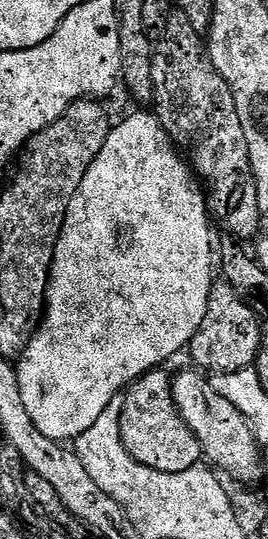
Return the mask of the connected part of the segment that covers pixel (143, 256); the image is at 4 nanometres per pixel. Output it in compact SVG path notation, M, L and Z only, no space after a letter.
M138 109L135 115L122 119L111 126L108 141L104 141L104 149L100 149L100 157L92 161L92 169L84 173L84 181L80 189L76 189L76 197L68 205L68 213L64 217L64 225L60 233L60 241L56 245L56 253L50 270L50 284L46 290L46 313L42 324L32 337L28 349L17 360L18 384L24 396L24 405L28 405L28 413L32 413L32 421L36 421L36 429L44 433L44 437L59 441L73 441L84 433L84 429L92 429L100 418L100 413L108 409L113 399L119 398L135 383L141 375L166 365L173 355L187 350L196 333L200 329L200 321L204 321L204 313L208 313L208 297L210 296L210 223L212 216L208 210L204 188L196 178L189 162L180 154L170 141L170 135L162 128L158 116L146 109Z

